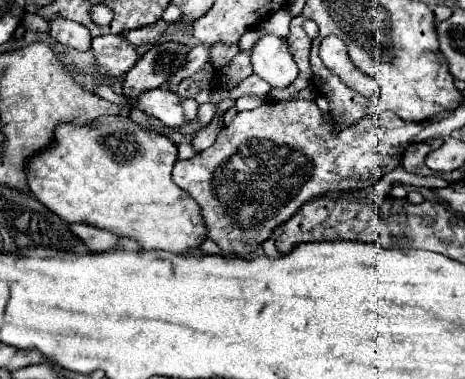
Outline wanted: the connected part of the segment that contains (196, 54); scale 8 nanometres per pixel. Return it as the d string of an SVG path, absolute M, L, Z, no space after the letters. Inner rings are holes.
M196 45L196 47L188 53L182 69L178 69L178 73L174 73L174 77L170 77L170 81L166 81L168 89L170 89L172 93L176 93L180 81L188 79L190 75L194 75L196 71L200 71L200 69L206 67L208 63L210 63L210 47L206 47L206 45Z

